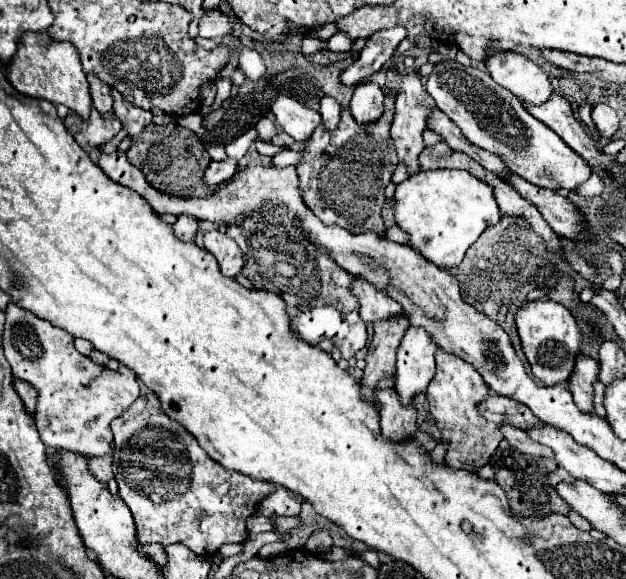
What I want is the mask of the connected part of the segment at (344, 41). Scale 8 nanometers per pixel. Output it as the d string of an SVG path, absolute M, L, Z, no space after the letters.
M336 33L326 40L324 49L335 52L348 52L351 50L354 41L352 41L345 33Z

